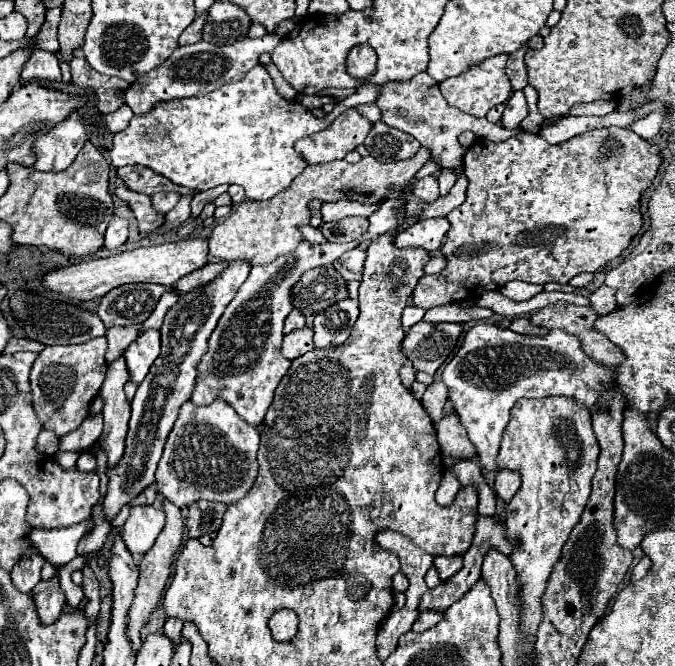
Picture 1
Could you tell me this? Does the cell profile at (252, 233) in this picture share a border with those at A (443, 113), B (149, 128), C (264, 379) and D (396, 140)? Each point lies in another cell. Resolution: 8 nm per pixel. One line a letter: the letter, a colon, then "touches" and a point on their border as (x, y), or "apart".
A: touches (428, 149)
B: touches (279, 191)
C: touches (278, 256)
D: touches (396, 160)

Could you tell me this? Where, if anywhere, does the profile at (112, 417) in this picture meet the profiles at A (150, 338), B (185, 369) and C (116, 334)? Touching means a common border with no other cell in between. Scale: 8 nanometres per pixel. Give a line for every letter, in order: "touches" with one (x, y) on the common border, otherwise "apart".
A: touches (126, 367)
B: touches (125, 437)
C: touches (116, 358)

